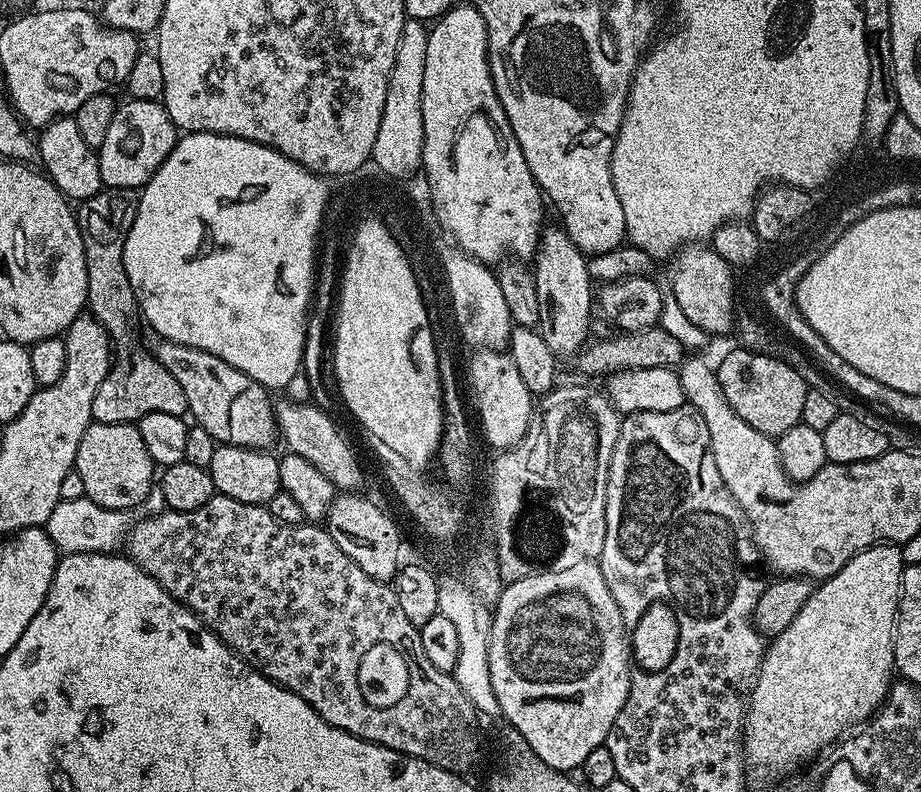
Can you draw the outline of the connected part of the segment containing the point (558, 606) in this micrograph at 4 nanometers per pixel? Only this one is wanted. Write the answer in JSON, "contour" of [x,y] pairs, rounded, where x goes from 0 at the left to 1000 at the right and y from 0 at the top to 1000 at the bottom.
{"contour":[[[633,705],[626,706],[624,710],[617,710],[613,717],[605,716],[603,720],[587,720],[578,723],[577,727],[561,732],[556,739],[547,742],[543,751],[537,754],[539,773],[533,774],[532,782],[534,784],[534,799],[532,801],[532,866],[536,866],[536,881],[541,881],[541,891],[543,893],[543,904],[546,908],[552,908],[550,912],[555,918],[562,922],[562,927],[567,927],[567,932],[571,932],[571,937],[575,937],[575,947],[580,947],[580,952],[584,952],[584,957],[588,957],[588,962],[593,962],[593,967],[602,967],[602,972],[607,975],[620,976],[621,970],[629,971],[636,962],[636,956],[645,947],[657,943],[662,922],[667,917],[667,912],[671,907],[671,902],[675,896],[675,891],[680,891],[680,881],[686,870],[686,851],[688,847],[688,835],[686,832],[686,814],[684,812],[684,793],[680,787],[678,789],[678,778],[680,778],[679,769],[671,765],[671,760],[667,760],[667,750],[662,750],[662,740],[658,740],[658,730],[654,730],[654,720],[647,707],[635,707]]]}

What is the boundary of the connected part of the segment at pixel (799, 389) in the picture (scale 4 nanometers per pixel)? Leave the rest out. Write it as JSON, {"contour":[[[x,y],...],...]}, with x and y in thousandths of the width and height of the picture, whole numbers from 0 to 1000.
{"contour":[[[802,437],[796,439],[796,444],[788,446],[782,460],[776,461],[777,476],[788,508],[793,508],[793,518],[797,518],[806,533],[819,538],[819,543],[839,553],[846,553],[870,534],[871,511],[879,489],[872,472],[862,461],[846,455],[846,448],[823,447]]]}

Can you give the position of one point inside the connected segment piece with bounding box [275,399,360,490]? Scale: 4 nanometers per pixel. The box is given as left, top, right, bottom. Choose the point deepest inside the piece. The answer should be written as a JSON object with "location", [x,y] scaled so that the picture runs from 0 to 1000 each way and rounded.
{"location":[333,544]}

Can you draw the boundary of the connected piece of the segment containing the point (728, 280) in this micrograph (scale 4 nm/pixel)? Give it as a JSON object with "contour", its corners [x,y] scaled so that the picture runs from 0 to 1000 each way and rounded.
{"contour":[[[773,311],[744,312],[733,328],[734,335],[730,338],[730,374],[739,396],[754,413],[773,424],[786,424],[794,414],[796,418],[795,393],[799,389],[799,364],[795,360],[797,338]]]}

